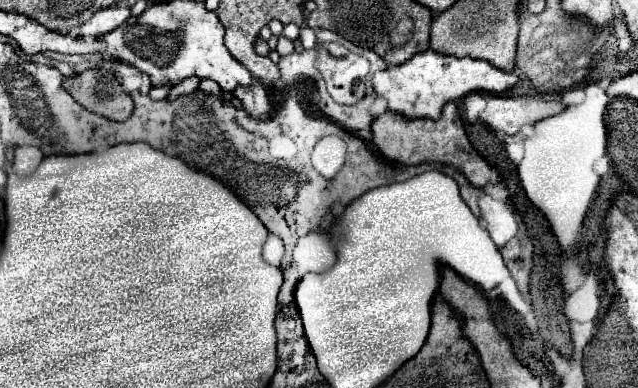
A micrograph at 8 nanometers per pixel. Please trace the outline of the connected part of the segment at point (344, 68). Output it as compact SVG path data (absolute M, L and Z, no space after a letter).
M318 43L316 67L322 71L330 97L340 105L354 105L364 97L368 59L338 43Z

